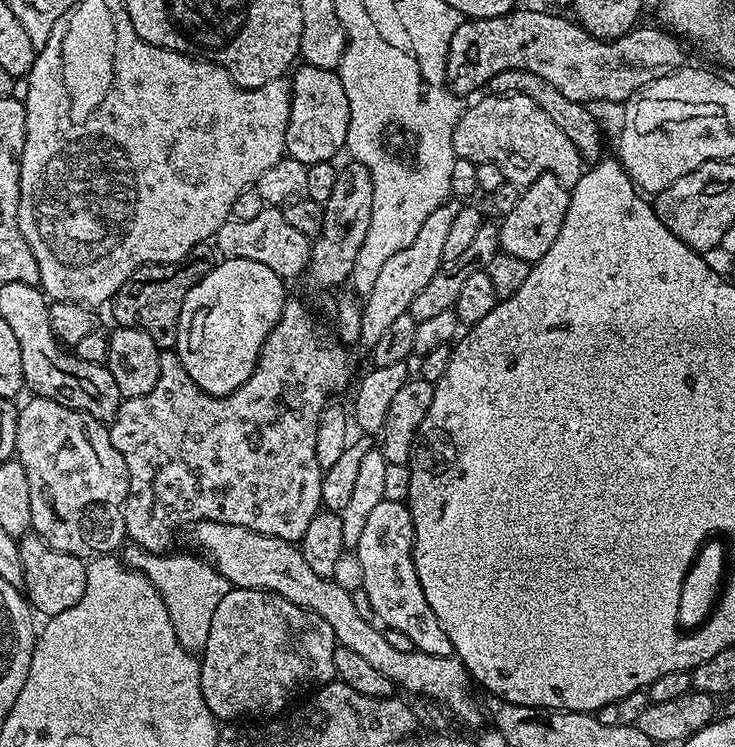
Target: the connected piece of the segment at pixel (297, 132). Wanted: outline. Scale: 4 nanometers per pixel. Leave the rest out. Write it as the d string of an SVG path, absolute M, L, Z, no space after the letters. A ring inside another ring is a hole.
M301 63L291 73L290 83L292 85L292 105L290 106L290 122L286 126L285 153L306 165L327 160L335 161L336 155L342 152L347 145L348 127L350 126L350 102L346 98L346 90L342 90L339 71Z

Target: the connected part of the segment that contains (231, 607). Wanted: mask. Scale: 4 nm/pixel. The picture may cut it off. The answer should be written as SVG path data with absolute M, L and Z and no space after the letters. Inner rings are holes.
M229 587L226 598L222 598L222 602L218 602L218 610L214 610L210 635L199 657L202 698L220 722L236 722L251 717L248 716L251 712L256 718L283 713L297 698L337 679L334 666L337 647L336 635L334 630L330 630L330 622L326 622L326 618L318 618L318 614L307 612L302 606L294 606L294 602L263 588Z

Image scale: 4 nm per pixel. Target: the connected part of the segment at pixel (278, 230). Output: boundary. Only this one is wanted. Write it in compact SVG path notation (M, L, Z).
M265 206L262 214L248 219L247 222L228 219L216 231L214 244L220 247L221 257L250 258L254 262L262 262L262 266L270 266L270 270L274 270L274 274L282 278L303 277L308 267L308 259L312 256L310 237L294 230L294 226L286 222L283 211L276 206Z

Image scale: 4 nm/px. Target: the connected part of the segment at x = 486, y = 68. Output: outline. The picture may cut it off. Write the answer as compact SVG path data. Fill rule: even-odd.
M522 8L507 12L505 16L498 18L468 20L460 23L448 51L446 80L453 92L465 94L464 92L477 91L476 93L479 93L488 81L494 79L498 74L502 74L506 70L522 70L530 74L538 74L538 78L550 82L550 86L554 86L558 90L558 94L566 94L566 98L579 104L592 106L595 105L595 100L626 102L640 88L645 88L646 85L658 78L669 76L685 63L685 45L663 27L643 28L643 26L637 26L616 40L598 40L580 27L575 19L568 17L567 20L564 17L567 15L553 14L548 10L531 12L528 8Z

